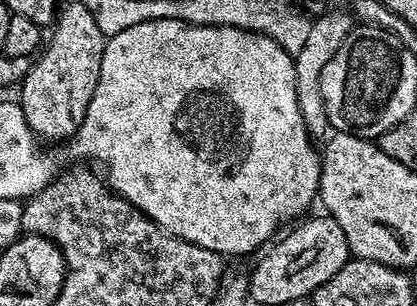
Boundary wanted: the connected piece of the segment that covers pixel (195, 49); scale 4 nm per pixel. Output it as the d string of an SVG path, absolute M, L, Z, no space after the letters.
M151 19L107 38L107 47L101 56L97 92L93 92L85 120L74 138L70 139L69 147L71 146L72 156L79 158L75 160L96 158L107 169L105 178L110 189L136 206L147 218L152 218L162 230L181 240L189 240L189 244L197 244L201 248L230 256L251 254L258 246L266 247L280 233L279 225L282 222L295 217L298 219L310 211L307 209L310 208L311 201L316 201L321 176L321 154L311 142L314 142L312 135L307 132L301 108L297 104L295 60L277 40L239 27L199 25L182 22L180 19Z

